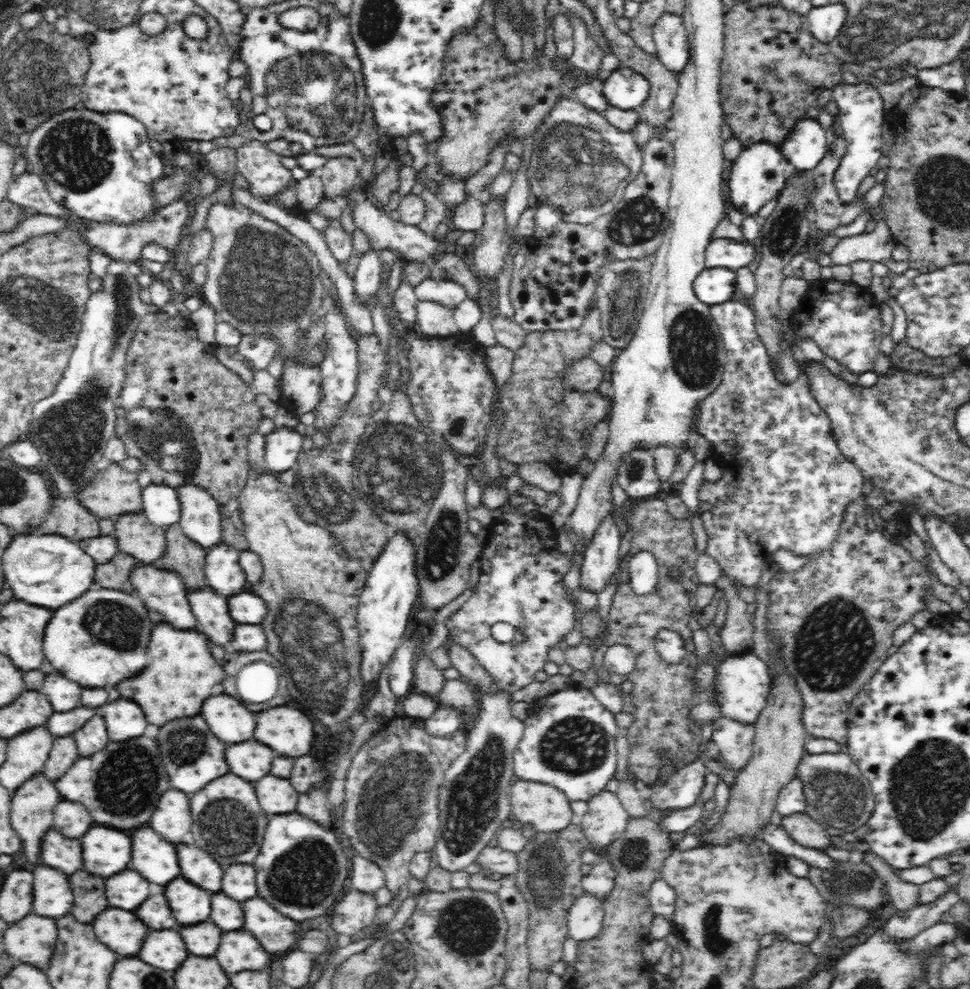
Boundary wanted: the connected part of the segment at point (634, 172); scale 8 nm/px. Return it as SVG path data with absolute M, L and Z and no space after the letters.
M576 98L559 100L555 108L548 112L540 132L533 136L532 156L527 178L530 184L531 201L534 206L552 204L562 210L564 216L572 214L575 209L582 206L601 206L608 202L618 202L624 198L626 188L640 173L642 167L642 150L636 145L631 132L622 132L613 127L608 119L598 111L584 106Z

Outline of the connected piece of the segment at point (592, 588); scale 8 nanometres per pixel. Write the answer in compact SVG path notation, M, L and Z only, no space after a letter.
M604 516L584 550L579 588L598 594L612 583L618 570L620 530L612 517Z

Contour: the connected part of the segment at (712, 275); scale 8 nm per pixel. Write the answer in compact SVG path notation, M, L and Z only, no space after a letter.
M729 268L704 269L695 281L696 297L710 306L731 301L738 296L736 276L736 271Z

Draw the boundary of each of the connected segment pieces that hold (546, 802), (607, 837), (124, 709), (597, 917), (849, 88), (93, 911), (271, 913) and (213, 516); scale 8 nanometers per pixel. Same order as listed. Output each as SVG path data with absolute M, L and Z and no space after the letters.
M516 779L510 783L508 794L513 820L536 832L562 831L568 826L574 812L571 801L560 789L542 781Z
M608 790L587 800L587 811L581 818L583 832L592 841L592 850L596 852L620 838L630 819L617 793Z
M126 698L99 706L96 712L100 716L104 716L106 726L108 726L109 740L114 740L114 742L142 736L148 728L146 716L140 710L140 706L132 700L126 700Z
M586 892L576 898L567 915L567 931L570 938L576 941L594 939L602 930L604 910L602 898L596 898Z
M840 82L840 86L834 85L833 87L833 100L838 104L838 119L843 130L842 138L848 143L848 149L834 176L834 186L842 203L847 205L855 200L858 187L883 156L881 148L883 145L882 126L885 122L884 105L882 105L882 97L878 93L878 89L870 83L847 84Z
M84 870L76 872L70 876L72 880L72 890L74 890L74 906L72 906L72 914L76 916L76 920L90 924L94 922L94 918L108 908L106 902L106 894L104 894L104 880L98 876L92 876Z
M252 898L244 904L244 930L252 932L266 952L284 952L300 940L300 924L274 910L266 900Z
M184 484L177 487L181 516L178 520L184 534L205 550L223 542L220 526L220 504L202 487Z

